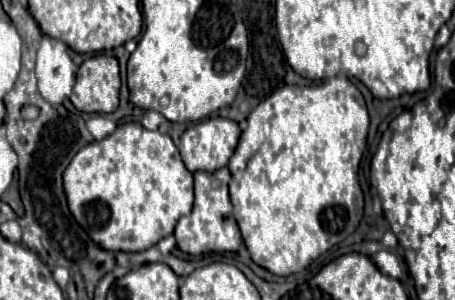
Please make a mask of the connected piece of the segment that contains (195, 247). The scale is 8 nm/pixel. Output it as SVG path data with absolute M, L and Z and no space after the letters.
M227 167L217 169L213 173L197 171L195 173L195 205L189 217L179 219L175 227L177 247L187 255L201 255L201 253L223 253L223 251L237 251L243 243L237 221L233 217L233 205L229 201L229 185L231 173Z

